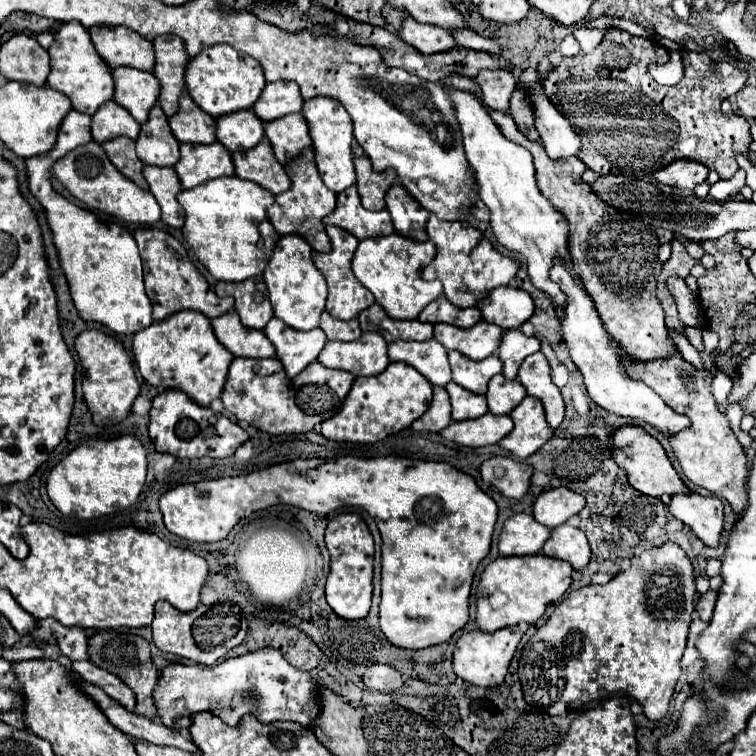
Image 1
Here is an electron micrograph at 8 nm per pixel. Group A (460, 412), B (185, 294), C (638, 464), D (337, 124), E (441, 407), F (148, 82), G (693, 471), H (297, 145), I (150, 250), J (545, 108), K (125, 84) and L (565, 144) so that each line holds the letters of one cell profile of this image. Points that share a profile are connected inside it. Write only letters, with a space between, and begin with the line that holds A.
A
B I
C
D
E
F K
G
H
J L

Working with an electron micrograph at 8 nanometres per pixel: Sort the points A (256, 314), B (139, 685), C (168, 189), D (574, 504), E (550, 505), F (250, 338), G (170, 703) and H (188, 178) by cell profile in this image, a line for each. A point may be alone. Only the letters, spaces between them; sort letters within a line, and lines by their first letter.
A
B
C
D E
F
G
H

